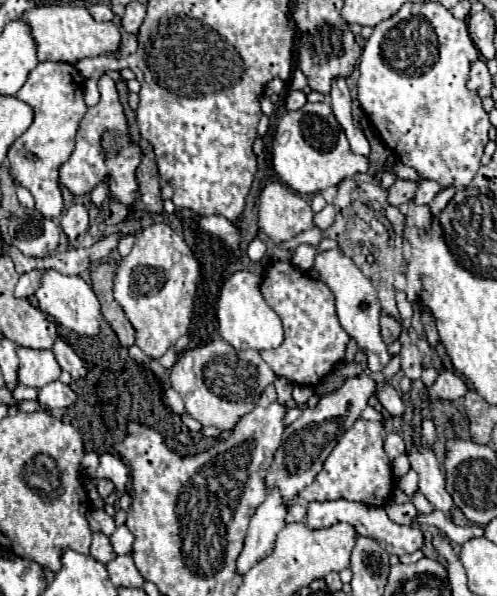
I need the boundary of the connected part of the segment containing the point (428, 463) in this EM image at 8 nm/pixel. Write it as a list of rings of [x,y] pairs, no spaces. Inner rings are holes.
[[[414,444],[408,458],[410,458],[412,470],[416,470],[420,476],[420,492],[426,496],[426,500],[436,510],[440,510],[440,512],[444,512],[444,516],[452,518],[456,506],[452,502],[452,496],[446,492],[444,476],[440,472],[438,460],[434,458],[434,452],[424,450],[418,444]]]

